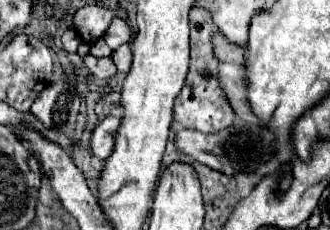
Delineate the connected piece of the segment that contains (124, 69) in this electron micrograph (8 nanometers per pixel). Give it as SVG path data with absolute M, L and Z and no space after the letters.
M120 45L116 51L112 51L112 59L118 67L120 73L128 73L130 65L132 65L132 51L128 45Z

